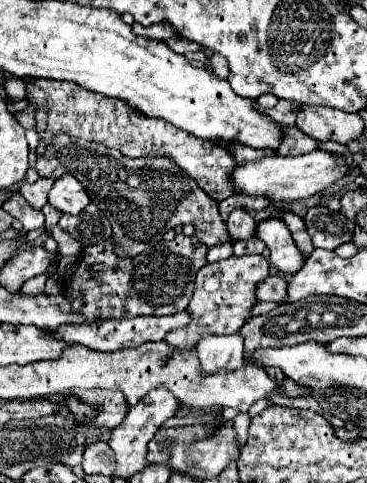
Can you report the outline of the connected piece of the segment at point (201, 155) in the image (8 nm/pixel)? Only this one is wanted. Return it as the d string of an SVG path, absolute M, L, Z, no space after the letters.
M21 78L25 82L25 100L27 108L17 112L17 122L25 130L35 130L35 112L37 108L47 110L47 130L45 144L51 144L55 134L67 134L83 140L91 140L97 144L105 144L109 148L117 148L121 154L129 158L171 158L181 170L185 170L211 198L217 202L233 196L233 188L229 184L229 174L237 166L235 156L223 146L215 146L213 142L203 142L183 130L175 130L175 126L163 122L161 118L147 118L139 114L133 106L119 102L119 98L107 98L103 94L95 94L91 90L83 90L83 86L75 82L57 82L57 80L39 80L39 78Z

